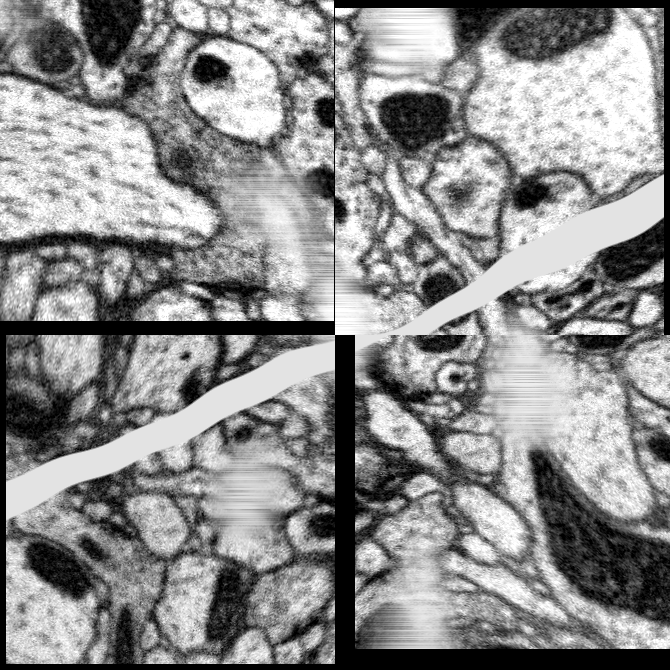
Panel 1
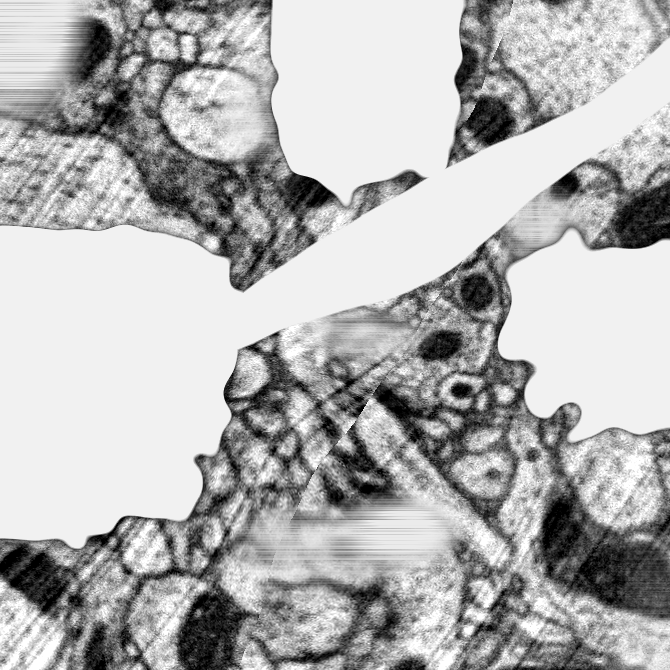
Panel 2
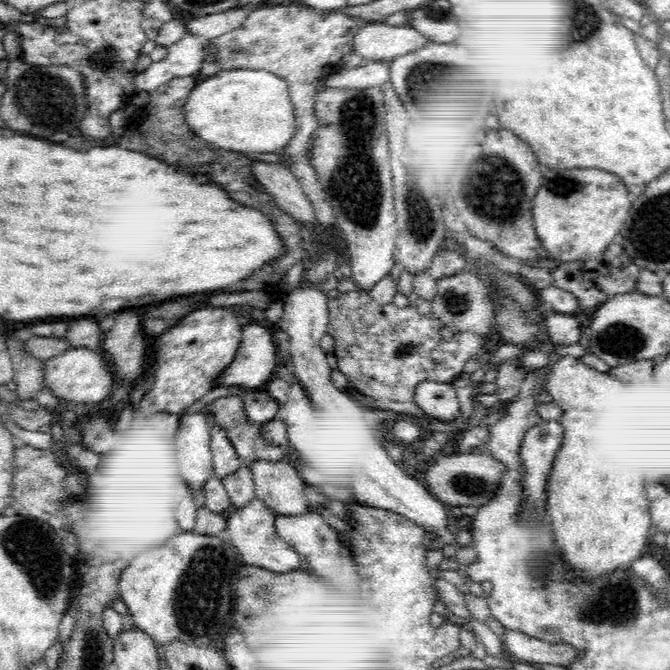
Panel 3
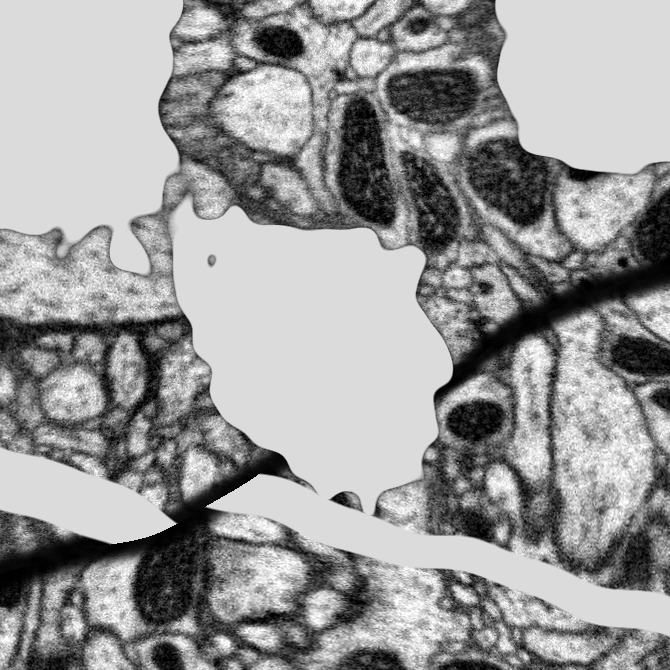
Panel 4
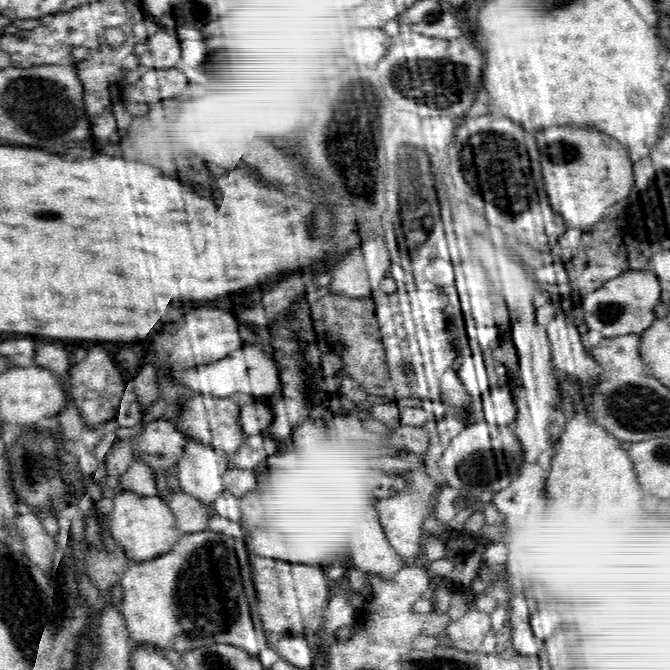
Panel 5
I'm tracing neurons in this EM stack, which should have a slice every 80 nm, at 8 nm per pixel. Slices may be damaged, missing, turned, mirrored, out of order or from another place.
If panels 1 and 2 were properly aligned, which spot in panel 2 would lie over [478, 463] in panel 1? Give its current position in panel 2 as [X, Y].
[483, 487]

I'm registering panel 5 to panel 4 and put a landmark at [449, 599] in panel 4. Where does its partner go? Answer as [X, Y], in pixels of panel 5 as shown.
[434, 599]

